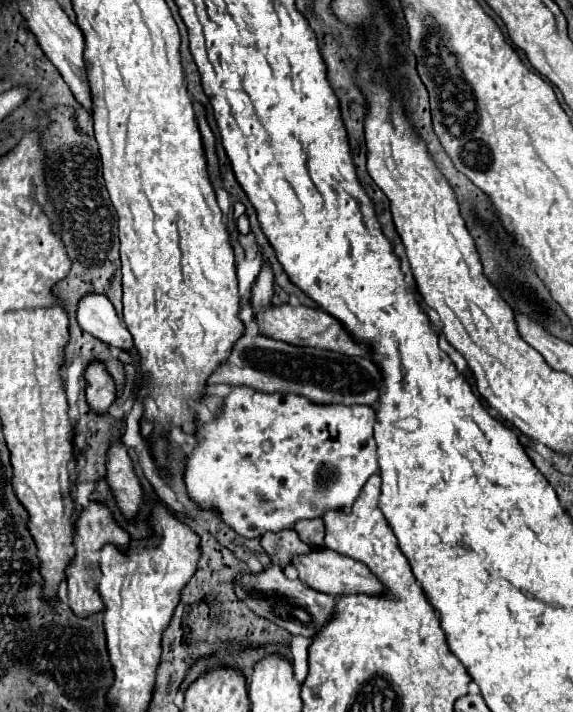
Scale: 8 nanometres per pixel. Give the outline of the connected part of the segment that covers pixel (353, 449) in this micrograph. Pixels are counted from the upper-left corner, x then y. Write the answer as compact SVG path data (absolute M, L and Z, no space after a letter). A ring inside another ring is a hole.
M245 385L231 387L231 393L223 399L221 413L209 423L199 423L197 429L195 429L195 445L191 449L191 455L187 455L187 459L185 459L185 471L183 471L187 495L191 497L191 501L199 509L205 509L205 511L213 509L215 513L219 513L221 521L225 525L229 525L229 529L233 529L237 535L245 537L245 539L263 537L267 531L279 533L283 529L293 529L297 521L301 521L301 519L319 519L327 511L349 513L349 509L353 507L353 501L361 493L367 479L379 471L377 459L375 459L373 425L375 425L375 411L369 405L319 405L319 403L311 403L307 397L295 395L295 393L263 393L263 391L245 387Z

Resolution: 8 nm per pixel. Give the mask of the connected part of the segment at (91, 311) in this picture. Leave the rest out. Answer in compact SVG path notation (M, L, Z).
M91 293L91 297L83 297L79 301L77 321L83 331L91 333L109 347L117 347L121 351L133 349L131 333L121 323L107 297L101 297L97 293Z

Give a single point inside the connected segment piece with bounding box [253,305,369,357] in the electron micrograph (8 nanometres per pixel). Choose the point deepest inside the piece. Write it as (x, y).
(294, 324)

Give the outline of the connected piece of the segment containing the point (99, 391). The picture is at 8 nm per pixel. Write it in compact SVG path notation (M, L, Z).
M91 361L85 369L87 403L95 413L107 413L115 401L115 383L101 361Z

